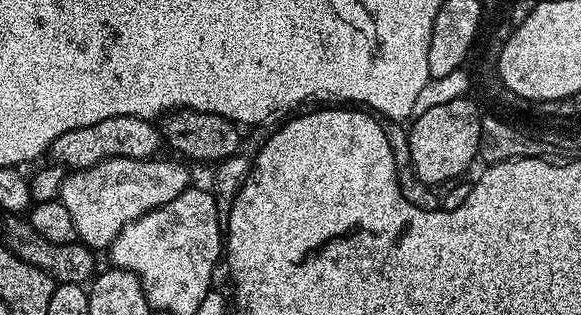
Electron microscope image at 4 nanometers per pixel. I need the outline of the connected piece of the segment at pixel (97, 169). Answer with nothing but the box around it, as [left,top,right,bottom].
[59,159,190,251]

